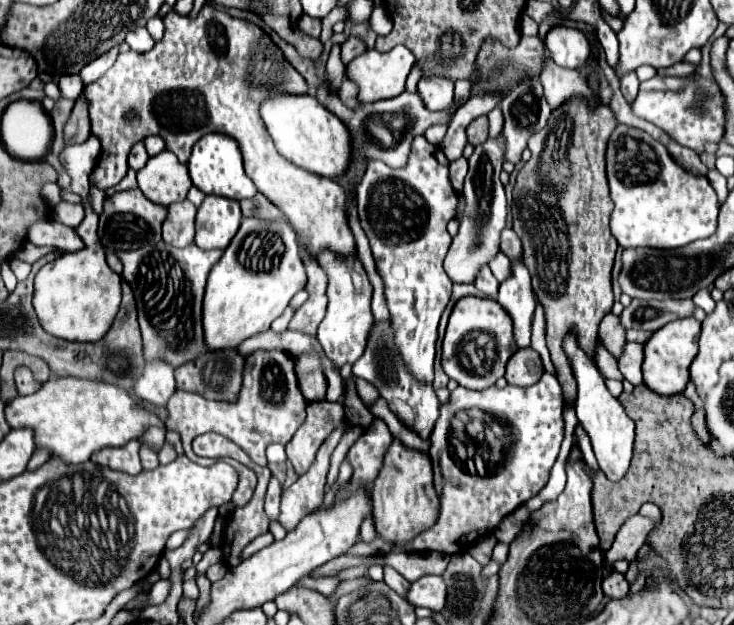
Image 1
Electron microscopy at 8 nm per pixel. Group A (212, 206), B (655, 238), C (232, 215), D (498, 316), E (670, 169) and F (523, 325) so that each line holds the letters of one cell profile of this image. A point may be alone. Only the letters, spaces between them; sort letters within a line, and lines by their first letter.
A C
B E
D
F

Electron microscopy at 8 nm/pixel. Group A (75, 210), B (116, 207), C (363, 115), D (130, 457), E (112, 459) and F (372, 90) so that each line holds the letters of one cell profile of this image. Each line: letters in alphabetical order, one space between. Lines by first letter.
A
B
C
D E
F

